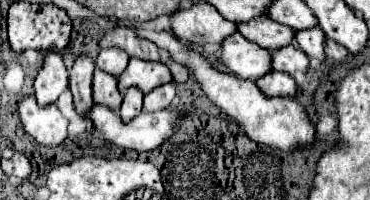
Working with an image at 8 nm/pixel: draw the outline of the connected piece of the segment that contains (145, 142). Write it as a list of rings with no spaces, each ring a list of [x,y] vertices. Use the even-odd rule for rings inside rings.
[[[93,103],[93,107],[89,109],[89,117],[93,121],[93,129],[99,131],[103,135],[105,141],[117,145],[117,147],[125,147],[125,149],[133,149],[133,151],[151,151],[157,145],[161,145],[161,141],[165,141],[165,137],[169,137],[169,133],[173,133],[173,125],[177,125],[177,117],[181,117],[181,113],[169,109],[157,111],[157,113],[141,113],[135,119],[131,119],[129,123],[123,123],[123,119],[119,117],[117,111]]]

